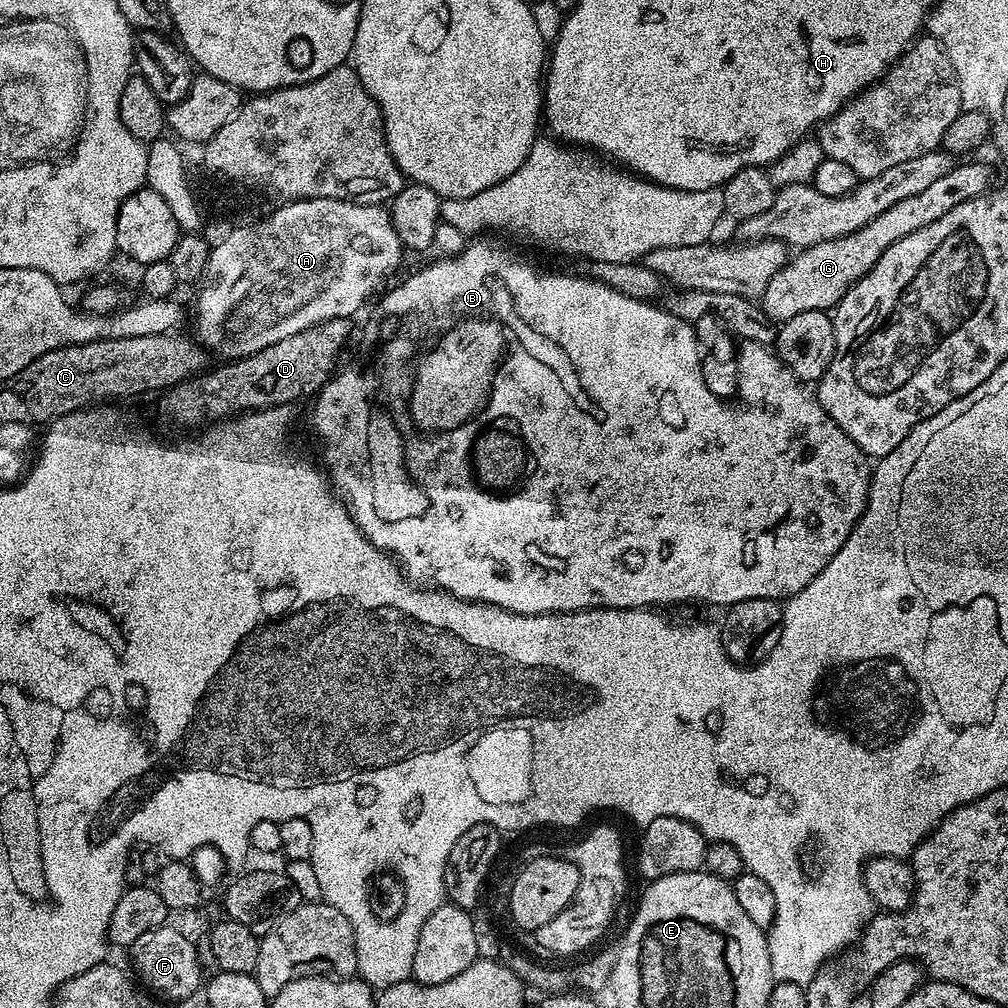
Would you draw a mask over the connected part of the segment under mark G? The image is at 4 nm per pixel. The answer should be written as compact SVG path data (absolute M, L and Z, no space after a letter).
M976 160L970 164L953 163L951 170L926 186L926 190L894 202L894 206L882 210L882 214L856 232L799 249L787 264L783 264L768 279L762 297L764 313L771 320L783 322L803 311L831 309L840 303L853 284L857 284L872 269L891 244L906 238L906 234L914 234L914 230L922 230L922 226L930 226L930 222L938 222L938 218L954 210L954 206L960 206L962 202L987 192L993 183L991 180L991 170Z

